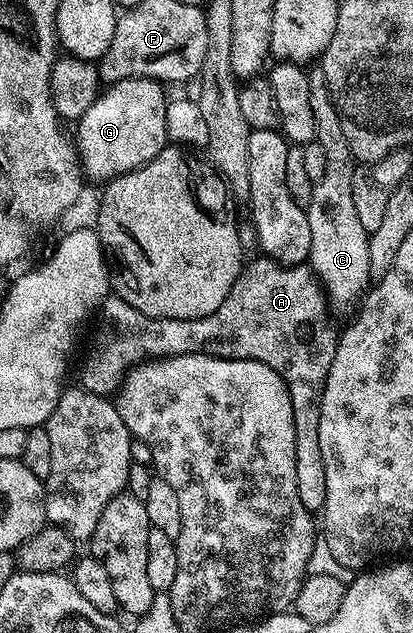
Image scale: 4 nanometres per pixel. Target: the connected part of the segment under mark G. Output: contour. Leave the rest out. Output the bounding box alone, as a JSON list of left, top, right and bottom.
[74,76,170,182]

